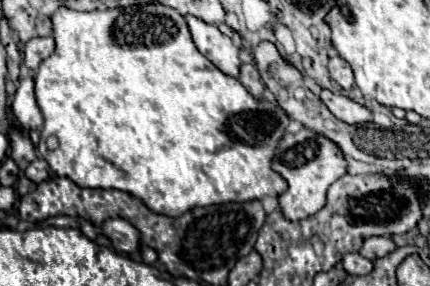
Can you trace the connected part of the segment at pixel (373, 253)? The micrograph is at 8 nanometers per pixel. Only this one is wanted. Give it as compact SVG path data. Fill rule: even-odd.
M372 236L372 238L366 238L366 242L360 248L360 254L369 260L376 260L376 258L382 258L382 256L394 252L394 250L396 250L396 244L392 242L392 238Z

